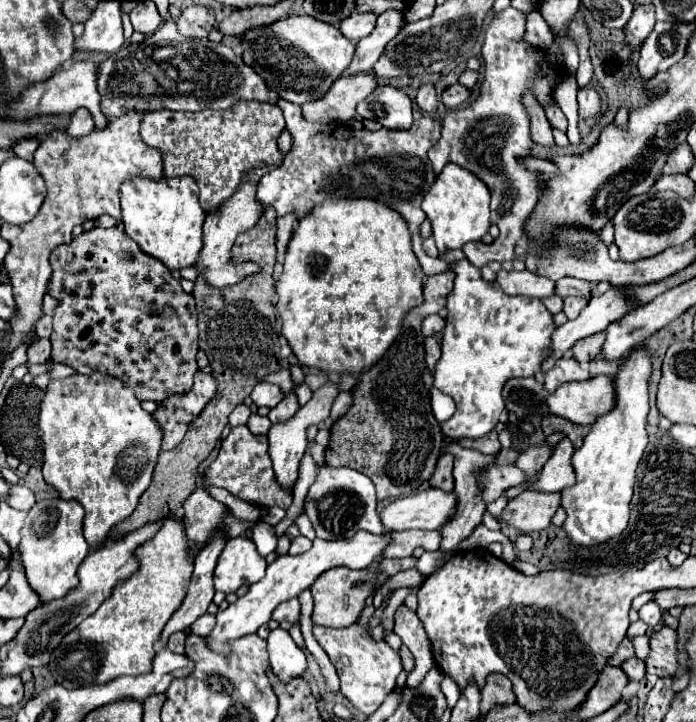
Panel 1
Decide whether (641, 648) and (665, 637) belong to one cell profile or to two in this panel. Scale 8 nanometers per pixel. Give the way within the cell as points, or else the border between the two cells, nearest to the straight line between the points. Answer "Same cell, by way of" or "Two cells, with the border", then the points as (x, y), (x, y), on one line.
Two cells, with the border (645, 661), (648, 658), (648, 654), (650, 654), (650, 636), (654, 632), (658, 632), (662, 626), (665, 626)

